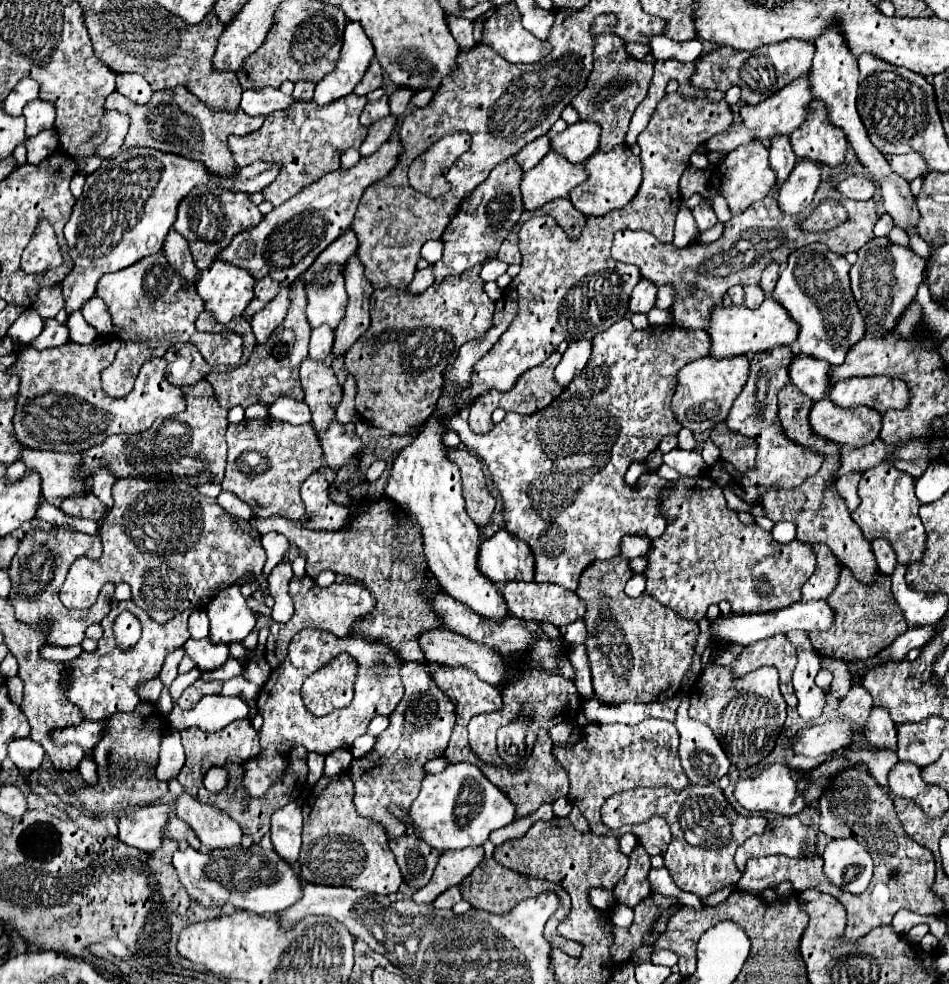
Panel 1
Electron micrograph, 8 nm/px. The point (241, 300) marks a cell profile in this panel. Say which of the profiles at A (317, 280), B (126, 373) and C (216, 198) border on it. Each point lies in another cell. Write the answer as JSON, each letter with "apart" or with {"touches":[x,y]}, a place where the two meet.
{"A":"apart","B":{"touches":[200,296]},"C":{"touches":[209,264]}}

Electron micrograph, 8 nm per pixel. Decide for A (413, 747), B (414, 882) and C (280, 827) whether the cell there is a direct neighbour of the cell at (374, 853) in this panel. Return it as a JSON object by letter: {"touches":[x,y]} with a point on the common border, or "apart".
{"A":{"touches":[358,811]},"B":{"touches":[394,857]},"C":{"touches":[301,832]}}

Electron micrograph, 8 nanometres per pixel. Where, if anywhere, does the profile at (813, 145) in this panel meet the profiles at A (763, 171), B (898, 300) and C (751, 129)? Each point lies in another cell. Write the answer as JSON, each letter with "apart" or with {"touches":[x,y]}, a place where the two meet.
{"A":"apart","B":"apart","C":{"touches":[804,119]}}

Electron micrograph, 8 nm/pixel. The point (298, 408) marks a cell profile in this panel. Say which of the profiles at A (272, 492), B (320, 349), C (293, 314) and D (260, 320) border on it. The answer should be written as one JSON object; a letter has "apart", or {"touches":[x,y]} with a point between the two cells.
{"A":{"touches":[288,421]},"B":"apart","C":{"touches":[288,396]},"D":"apart"}

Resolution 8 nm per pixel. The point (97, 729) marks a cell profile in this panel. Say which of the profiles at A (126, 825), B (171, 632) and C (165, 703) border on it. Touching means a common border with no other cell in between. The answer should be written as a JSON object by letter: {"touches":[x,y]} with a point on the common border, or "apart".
{"A":"apart","B":{"touches":[95,720]},"C":"apart"}

